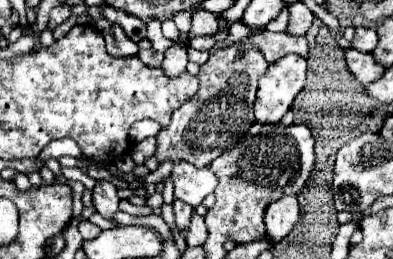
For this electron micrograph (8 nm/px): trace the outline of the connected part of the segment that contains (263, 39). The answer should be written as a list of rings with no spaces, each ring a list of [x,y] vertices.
[[[260,32],[252,34],[244,40],[240,40],[244,48],[258,48],[266,62],[276,62],[288,54],[298,54],[306,58],[308,54],[308,44],[304,36],[288,36],[286,32]]]

